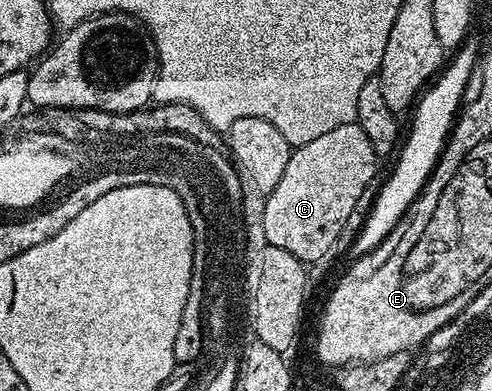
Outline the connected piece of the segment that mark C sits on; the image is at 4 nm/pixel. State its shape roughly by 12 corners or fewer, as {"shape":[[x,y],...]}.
{"shape":[[355,123],[297,145],[265,235],[305,263],[336,245],[376,177]]}

